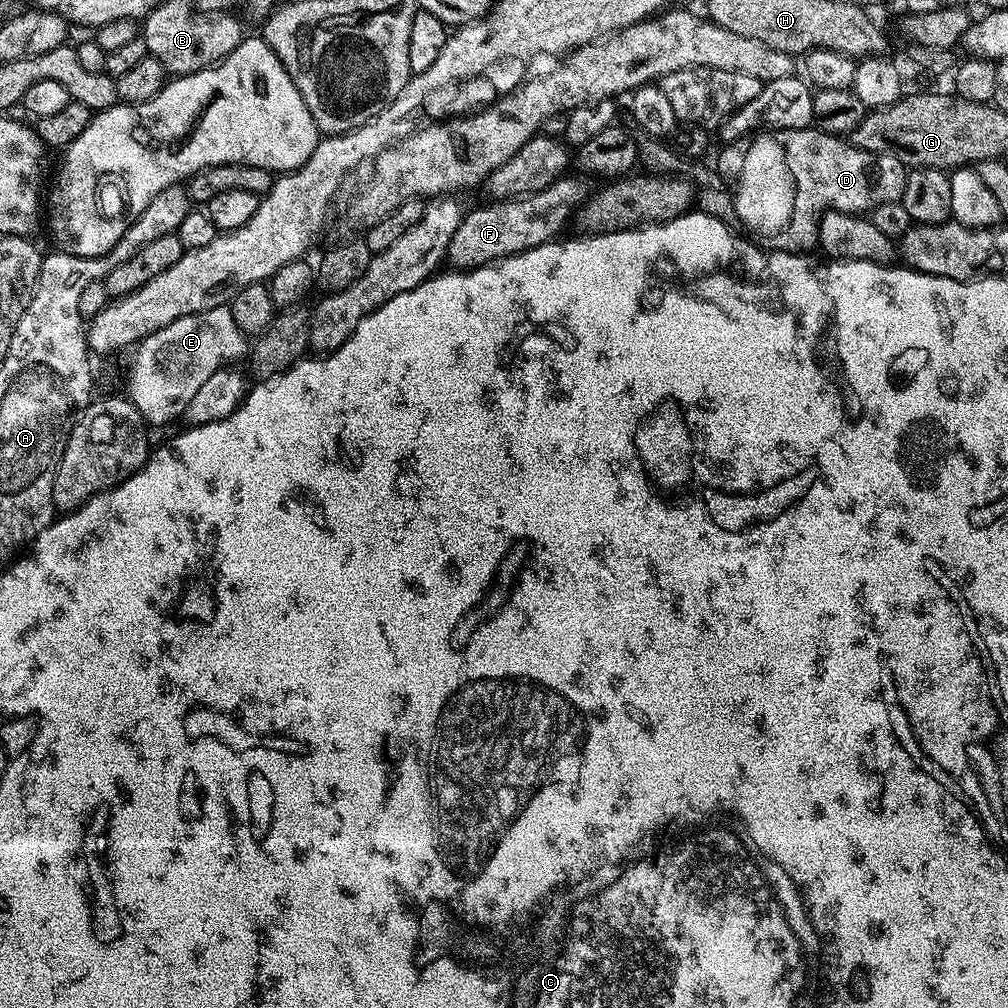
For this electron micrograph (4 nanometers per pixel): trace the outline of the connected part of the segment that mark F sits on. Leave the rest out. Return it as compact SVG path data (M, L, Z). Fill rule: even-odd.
M565 174L559 180L554 181L550 186L546 186L537 192L529 192L527 196L514 196L499 202L488 202L485 208L476 208L473 212L463 213L458 230L448 243L447 263L452 263L451 267L456 270L471 270L483 268L485 264L494 264L498 260L504 260L508 256L517 256L520 252L525 252L531 248L536 248L539 244L547 244L559 237L564 228L564 223L569 223L576 209L584 203L586 191L572 174Z

